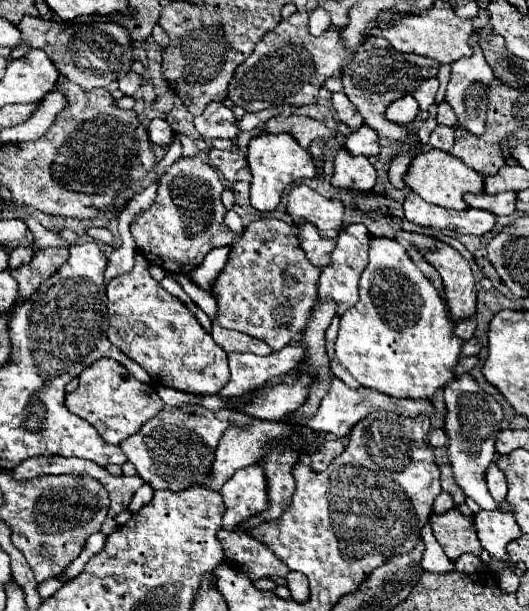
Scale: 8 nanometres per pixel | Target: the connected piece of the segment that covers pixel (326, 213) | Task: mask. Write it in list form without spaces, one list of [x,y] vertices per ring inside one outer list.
[[[298,184],[288,194],[288,214],[294,218],[294,224],[306,220],[316,224],[324,238],[336,238],[342,230],[344,204],[320,196],[306,184]]]

